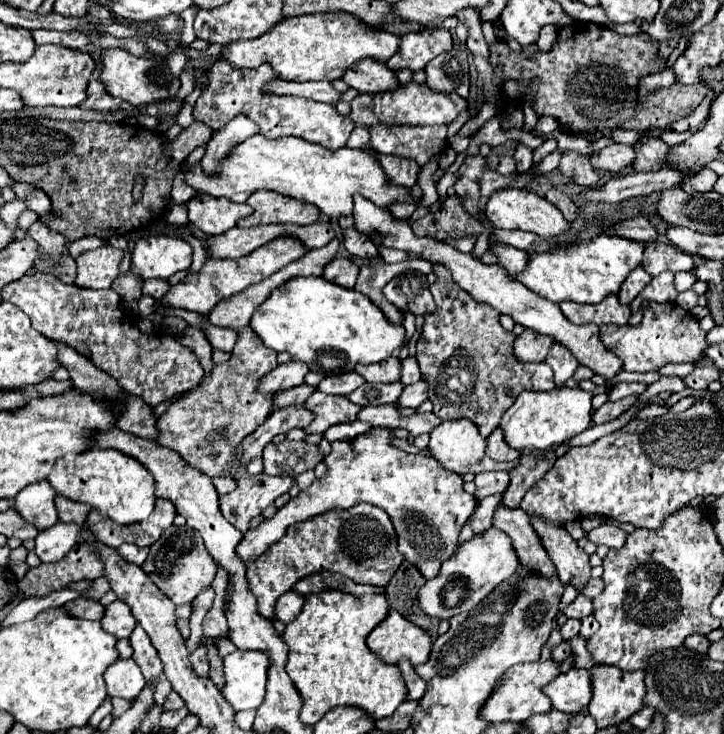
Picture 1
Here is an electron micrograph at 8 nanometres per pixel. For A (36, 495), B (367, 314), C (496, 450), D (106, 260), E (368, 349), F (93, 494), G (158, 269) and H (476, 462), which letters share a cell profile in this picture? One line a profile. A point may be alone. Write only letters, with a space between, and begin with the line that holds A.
A
B E
C
D
F
G
H

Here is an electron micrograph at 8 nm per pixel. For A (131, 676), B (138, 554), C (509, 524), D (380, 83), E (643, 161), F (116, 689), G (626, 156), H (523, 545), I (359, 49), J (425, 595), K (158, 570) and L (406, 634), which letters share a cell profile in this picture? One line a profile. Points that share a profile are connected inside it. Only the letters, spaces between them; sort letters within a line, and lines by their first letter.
A F
B
C H
D
E
G
I
J
K
L

